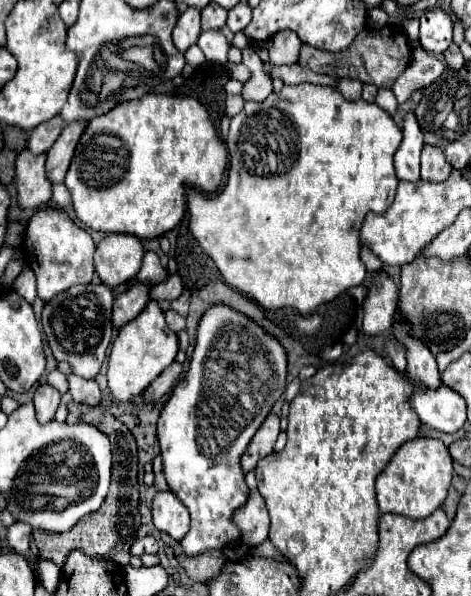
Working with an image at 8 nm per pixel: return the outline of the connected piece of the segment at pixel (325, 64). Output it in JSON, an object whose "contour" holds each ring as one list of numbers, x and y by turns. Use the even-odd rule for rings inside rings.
{"contour":[[385,25,377,31,365,27,359,33,359,37,355,39,355,43,351,43,351,47,347,47,347,51,343,51,343,53,319,51,319,49,307,47,307,43,303,43,301,45,301,57,299,57,297,63,303,69,311,69,313,73,323,73,323,75,331,75,331,77,361,79,363,83,373,83,377,87,391,89,395,79,409,65,409,61,411,61,411,47,409,47,409,41,407,41,405,33,399,27]]}

